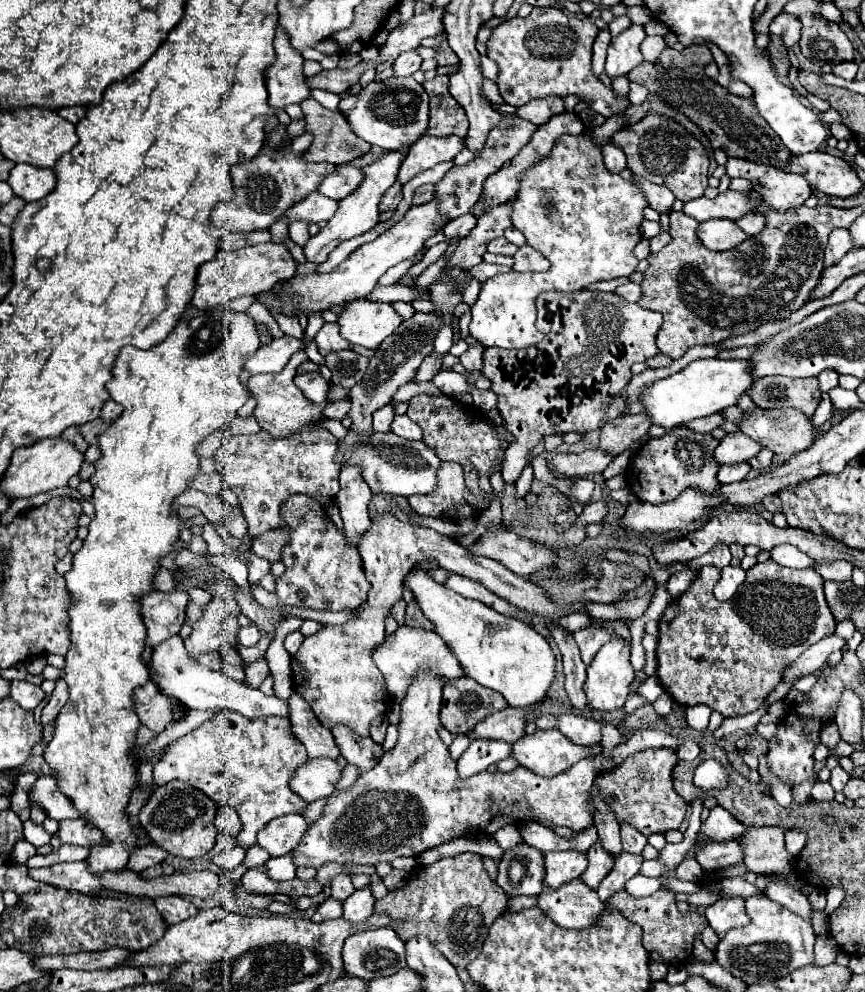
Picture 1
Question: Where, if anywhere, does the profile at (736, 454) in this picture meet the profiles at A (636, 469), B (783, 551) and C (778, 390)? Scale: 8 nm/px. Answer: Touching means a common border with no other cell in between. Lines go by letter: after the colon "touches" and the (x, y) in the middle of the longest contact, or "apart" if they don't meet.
A: touches (713, 454)
B: apart
C: apart

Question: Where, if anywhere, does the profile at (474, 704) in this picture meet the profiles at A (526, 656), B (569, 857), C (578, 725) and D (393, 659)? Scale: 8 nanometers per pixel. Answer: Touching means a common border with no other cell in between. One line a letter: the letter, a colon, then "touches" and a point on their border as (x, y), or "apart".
A: touches (488, 688)
B: apart
C: apart
D: touches (455, 678)

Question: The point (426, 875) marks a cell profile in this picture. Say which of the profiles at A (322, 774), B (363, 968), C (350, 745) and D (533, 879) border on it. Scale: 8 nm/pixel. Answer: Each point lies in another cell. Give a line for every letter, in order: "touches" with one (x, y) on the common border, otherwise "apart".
A: apart
B: touches (397, 934)
C: apart
D: touches (501, 889)

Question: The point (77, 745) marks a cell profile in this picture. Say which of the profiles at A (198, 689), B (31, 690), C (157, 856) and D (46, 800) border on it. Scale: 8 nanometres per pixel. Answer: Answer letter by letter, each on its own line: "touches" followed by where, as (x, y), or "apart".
A: touches (151, 673)
B: apart
C: touches (129, 858)
D: touches (65, 795)

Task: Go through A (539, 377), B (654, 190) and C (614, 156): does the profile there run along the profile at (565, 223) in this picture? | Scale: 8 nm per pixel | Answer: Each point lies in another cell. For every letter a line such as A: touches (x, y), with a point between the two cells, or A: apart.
A: touches (562, 293)
B: touches (641, 192)
C: touches (605, 164)

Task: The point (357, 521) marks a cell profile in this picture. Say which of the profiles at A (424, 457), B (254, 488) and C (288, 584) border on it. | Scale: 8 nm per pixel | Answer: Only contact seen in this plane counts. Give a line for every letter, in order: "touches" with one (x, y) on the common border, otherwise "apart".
A: touches (361, 475)
B: touches (338, 482)
C: touches (346, 539)

